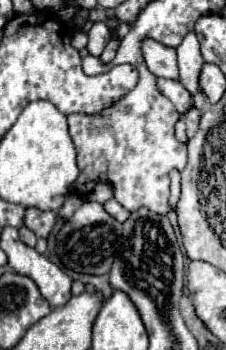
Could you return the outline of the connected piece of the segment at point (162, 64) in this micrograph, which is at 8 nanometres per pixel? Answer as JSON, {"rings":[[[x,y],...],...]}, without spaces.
{"rings":[[[145,38],[141,42],[141,50],[143,50],[143,58],[147,68],[161,78],[171,78],[177,80],[179,78],[179,70],[177,70],[177,60],[175,60],[175,48],[163,46],[157,40]]]}

